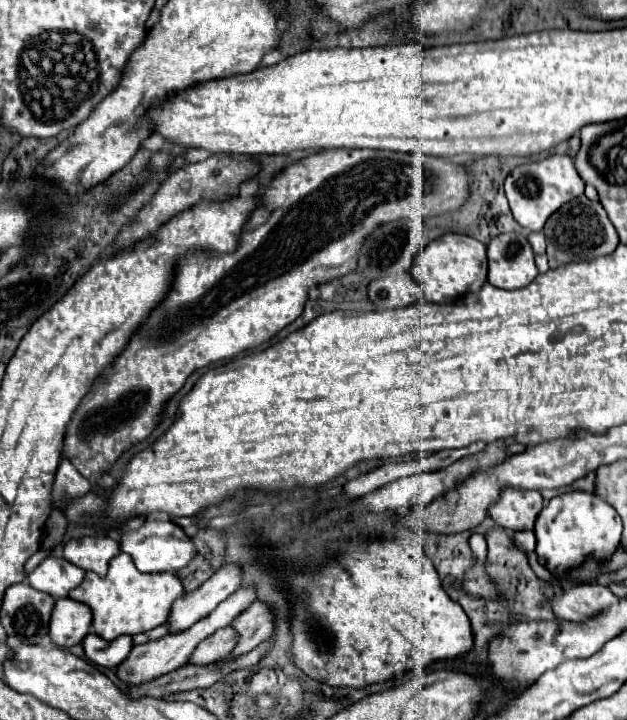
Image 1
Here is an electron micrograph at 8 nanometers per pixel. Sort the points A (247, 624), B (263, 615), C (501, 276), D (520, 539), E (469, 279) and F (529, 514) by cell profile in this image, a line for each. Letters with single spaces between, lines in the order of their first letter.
A B
C
D
E
F

